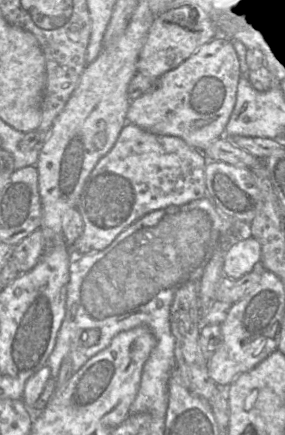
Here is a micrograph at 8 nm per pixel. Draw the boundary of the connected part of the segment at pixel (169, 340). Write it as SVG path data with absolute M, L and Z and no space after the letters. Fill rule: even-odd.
M205 196L183 205L152 211L124 229L103 250L75 256L69 265L65 317L46 363L51 370L51 378L57 377L67 356L73 371L77 371L91 357L105 349L118 333L140 326L147 327L155 336L156 345L144 364L130 414L147 412L153 418L165 418L168 380L176 369L170 308L181 287L194 284L202 277L224 234L231 234L236 240L252 237L250 224L218 210ZM85 329L99 330L99 341L87 348L74 347L72 333Z

